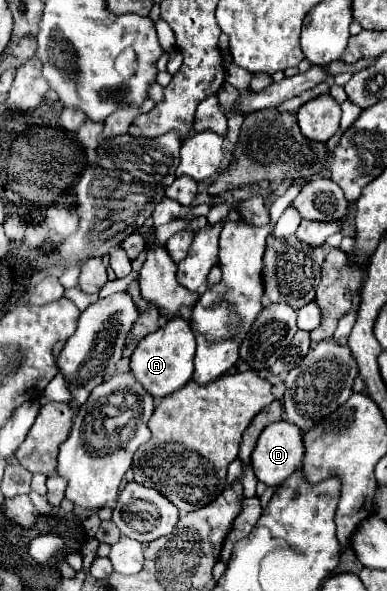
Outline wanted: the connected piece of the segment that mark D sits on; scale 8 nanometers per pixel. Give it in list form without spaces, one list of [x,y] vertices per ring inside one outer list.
[[[277,421],[263,429],[255,445],[251,467],[255,477],[267,487],[281,485],[303,463],[301,429],[287,421]]]

